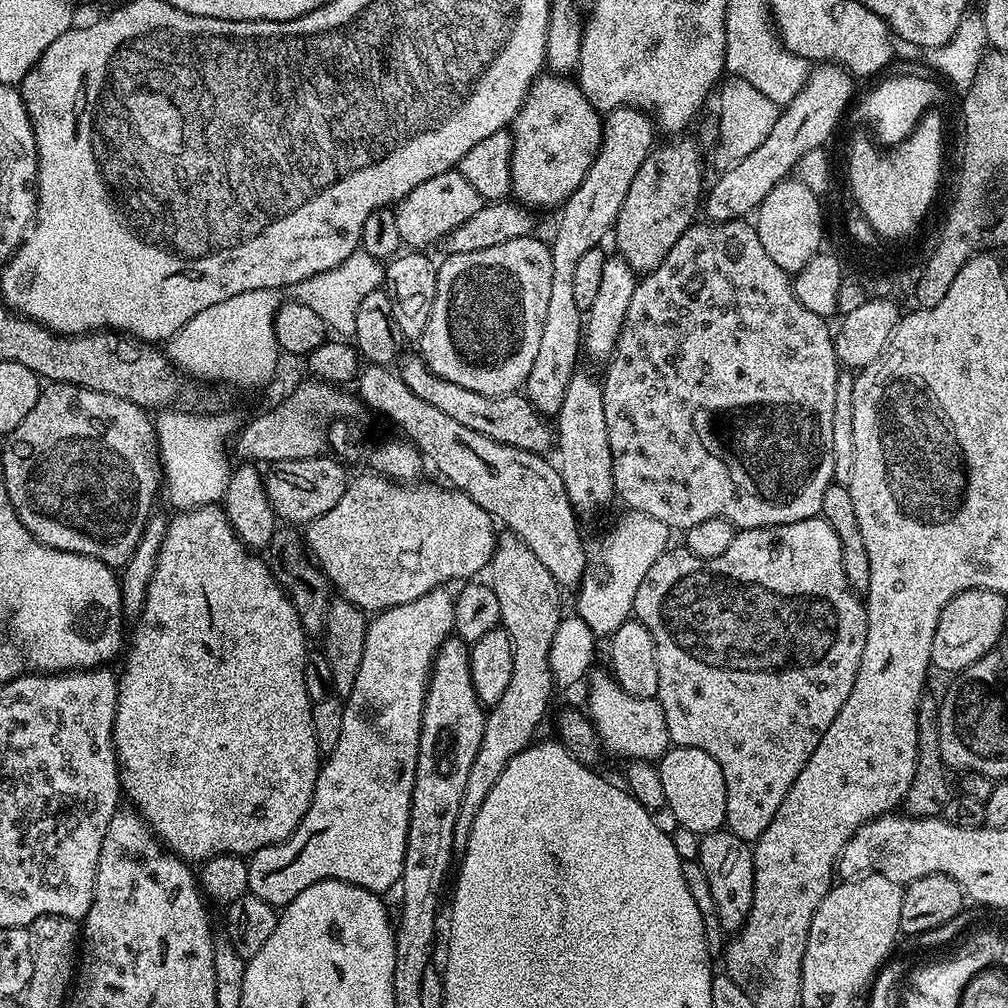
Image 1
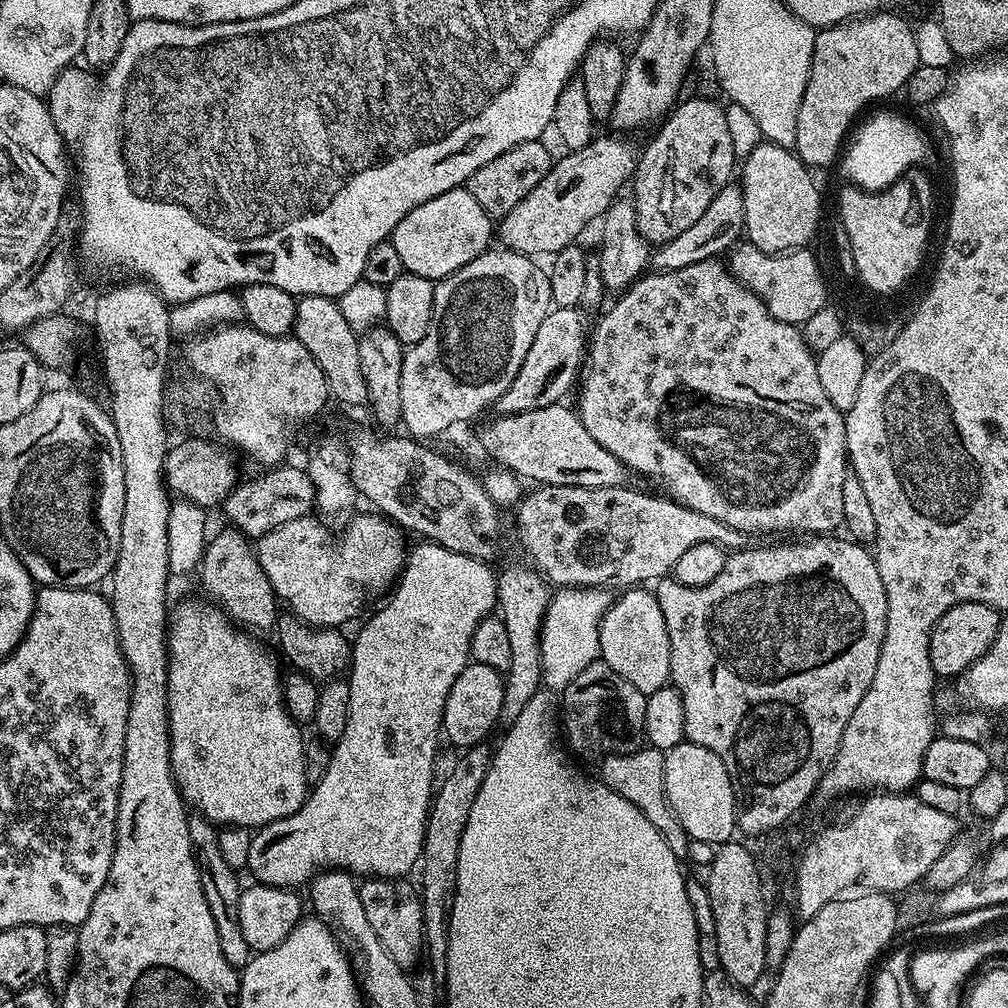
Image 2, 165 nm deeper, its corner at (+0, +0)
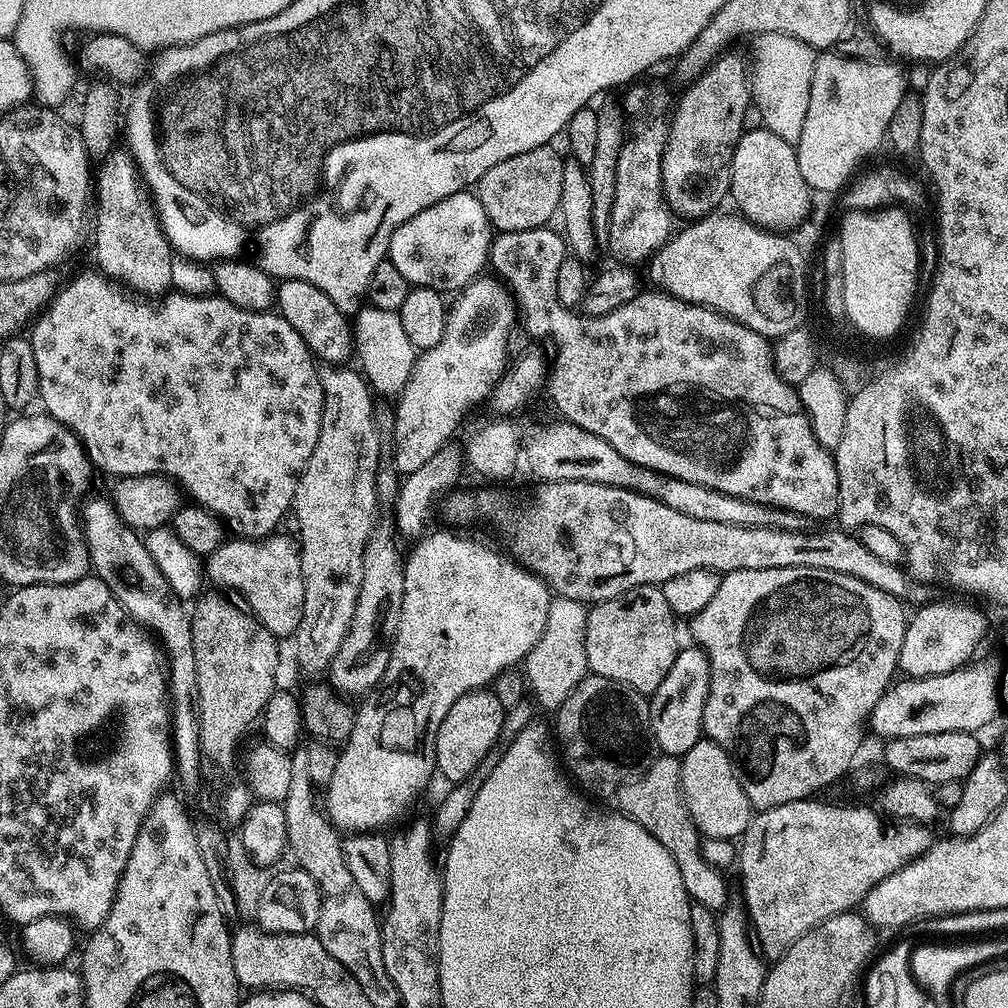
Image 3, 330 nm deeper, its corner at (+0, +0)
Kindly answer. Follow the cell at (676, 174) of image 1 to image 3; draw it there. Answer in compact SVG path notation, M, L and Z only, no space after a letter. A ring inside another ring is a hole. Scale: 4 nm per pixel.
M732 50L725 51L716 57L696 80L687 85L688 88L674 104L670 116L668 141L664 147L662 162L662 182L664 196L668 199L668 207L677 217L688 216L689 221L699 220L715 213L716 208L729 195L732 187L732 159L734 150L740 141L740 135L746 131L744 119L746 106L750 102L750 68L744 65L740 56L735 56Z

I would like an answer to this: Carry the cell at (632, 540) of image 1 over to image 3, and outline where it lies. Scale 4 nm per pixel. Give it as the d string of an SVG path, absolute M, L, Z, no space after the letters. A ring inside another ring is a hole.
M556 596L550 602L550 610L546 614L546 630L542 638L523 661L522 672L526 677L527 687L536 691L535 703L543 711L545 708L548 714L555 713L562 706L562 702L570 698L574 686L578 686L578 682L582 682L582 678L589 675L584 641L587 621L588 608L579 600Z

